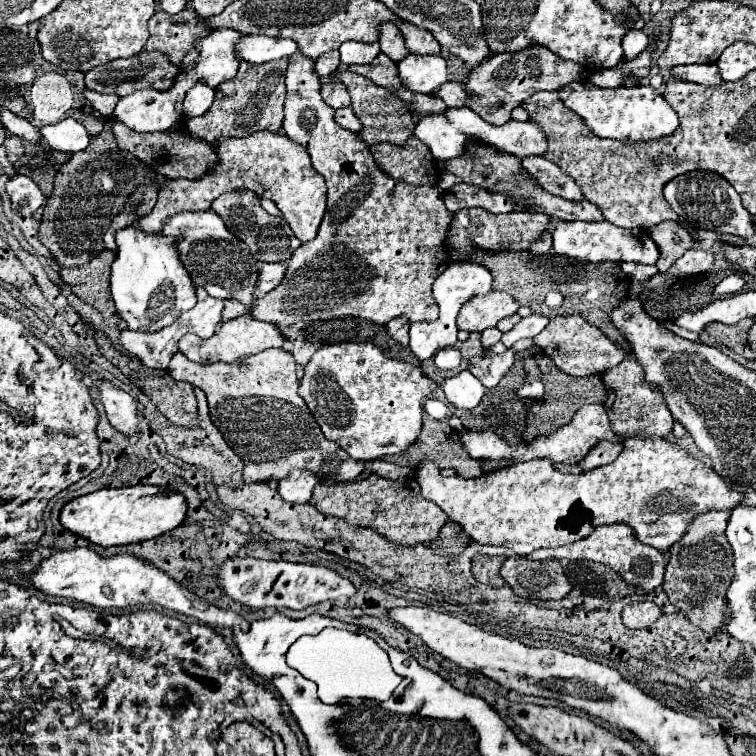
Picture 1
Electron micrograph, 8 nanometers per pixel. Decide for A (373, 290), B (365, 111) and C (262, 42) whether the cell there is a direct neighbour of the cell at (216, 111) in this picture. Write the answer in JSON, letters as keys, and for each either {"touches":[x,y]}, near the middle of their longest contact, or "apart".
{"A":{"touches":[285,95]},"B":"apart","C":{"touches":[265,62]}}

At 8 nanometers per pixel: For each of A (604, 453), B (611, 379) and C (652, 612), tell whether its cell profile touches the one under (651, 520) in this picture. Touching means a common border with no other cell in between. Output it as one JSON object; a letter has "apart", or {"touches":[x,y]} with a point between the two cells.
{"A":{"touches":[608,463]},"B":{"touches":[647,436]},"C":"apart"}

